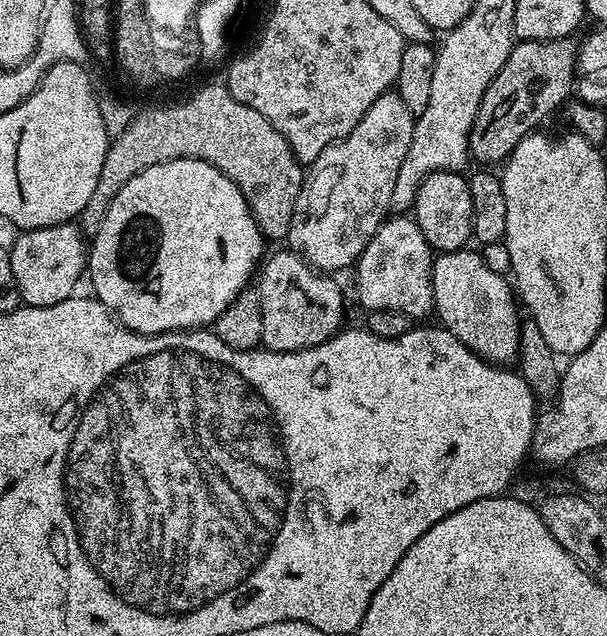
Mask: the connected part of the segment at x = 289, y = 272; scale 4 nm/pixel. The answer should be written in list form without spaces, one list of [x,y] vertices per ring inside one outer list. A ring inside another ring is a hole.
[[[285,251],[270,257],[263,262],[258,273],[263,348],[275,353],[309,349],[341,332],[345,324],[344,293],[335,281],[337,278],[313,269],[298,253]]]

